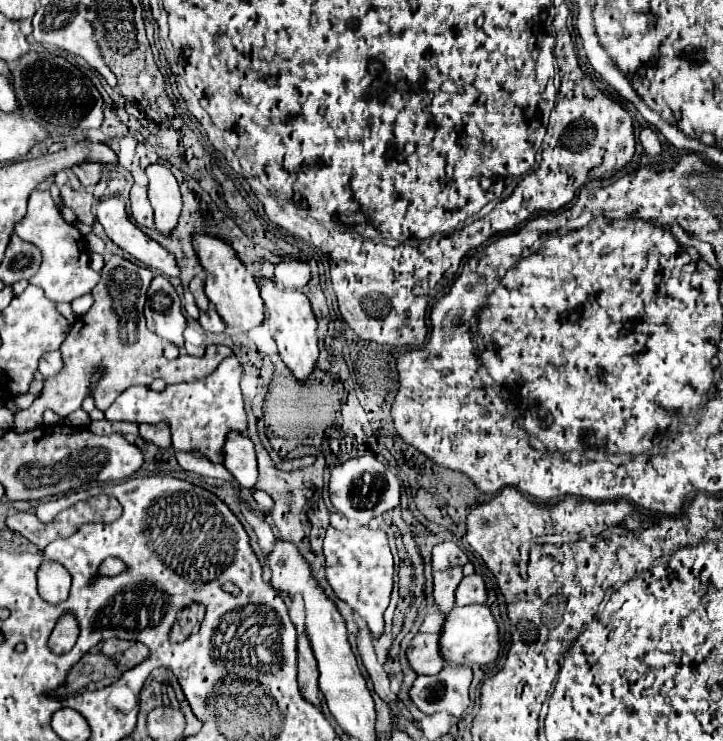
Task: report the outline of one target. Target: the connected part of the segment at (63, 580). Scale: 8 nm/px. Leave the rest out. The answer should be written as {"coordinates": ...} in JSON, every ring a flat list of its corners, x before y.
{"coordinates":[[46,560,37,572,37,588,40,596,51,604,58,604,68,598,71,586,69,572,58,562]]}

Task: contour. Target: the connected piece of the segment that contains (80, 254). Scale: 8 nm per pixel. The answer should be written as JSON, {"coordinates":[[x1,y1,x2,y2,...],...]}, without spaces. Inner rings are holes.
{"coordinates":[[34,190,28,200,28,212,26,216,16,224,14,232,32,244,36,244,42,254,42,266,40,270,30,278,30,284,40,286,52,302,72,302,74,298,80,298,84,294,90,294,92,288,98,284,100,274,90,268,90,250,84,240,84,236,78,232,74,224,68,224,62,218,62,212,54,204,48,190]]}

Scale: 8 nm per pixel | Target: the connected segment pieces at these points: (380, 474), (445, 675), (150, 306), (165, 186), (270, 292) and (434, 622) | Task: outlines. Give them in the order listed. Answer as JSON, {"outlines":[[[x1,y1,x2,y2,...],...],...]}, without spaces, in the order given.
{"outlines":[[[374,456,352,458,332,470,330,478,330,500,336,512,346,516,348,520,356,520,358,524,368,524,374,516,384,514,400,504,400,482,398,478]],[[444,666,436,676,418,676,410,688,410,700,424,714,448,712,452,716,462,716,468,708,468,688,472,682,470,668]],[[160,274,154,276,154,280,150,282,144,316,148,328,154,334,174,342,184,350,182,332,186,328,186,318,180,310,180,296,176,294,174,286]],[[152,164,146,168,146,174,150,178,148,182,148,198,154,210,154,220,156,220,156,230,162,236,172,236,172,230,178,224,180,210,182,210,182,200,180,200,180,190,174,174,160,164]],[[264,278,260,284,262,290,262,300,268,308,268,324,270,324,270,332,278,344,278,352,282,362,290,368,290,372,294,374,294,378,304,384,310,374,316,368,316,360,318,360,318,336,316,336,316,318,312,314,310,302,304,294,300,294,298,290,284,290,278,284,274,284,274,280]],[[434,612,422,620,422,626,418,632,436,632,438,634,442,630,442,626,444,626,444,616,436,616,436,612]]]}

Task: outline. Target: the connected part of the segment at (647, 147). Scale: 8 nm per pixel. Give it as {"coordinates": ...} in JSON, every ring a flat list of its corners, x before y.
{"coordinates":[[644,128,644,130,640,132,640,142,642,142,642,146,644,146,644,152,650,154,650,156,658,156,658,154,662,152,658,134,656,134,652,128]]}

